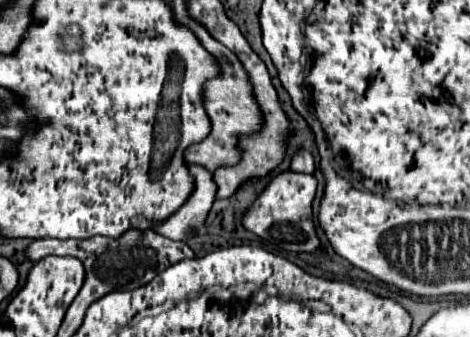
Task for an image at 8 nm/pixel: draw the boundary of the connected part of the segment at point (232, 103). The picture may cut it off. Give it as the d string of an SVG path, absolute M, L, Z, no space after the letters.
M188 18L182 26L186 26L198 40L200 44L214 56L214 60L220 66L220 72L216 78L210 78L204 84L204 110L210 118L210 132L202 142L196 142L192 146L188 146L184 150L184 160L186 162L194 162L194 164L202 164L206 166L210 172L216 170L216 166L226 166L228 162L236 162L236 138L230 138L232 134L252 134L254 130L258 130L258 122L260 122L260 110L256 110L256 102L252 102L252 88L248 88L248 74L244 74L244 68L240 66L240 60L226 48L220 46L220 42L216 42L206 30L204 26L200 26L198 22L192 22L192 18Z

